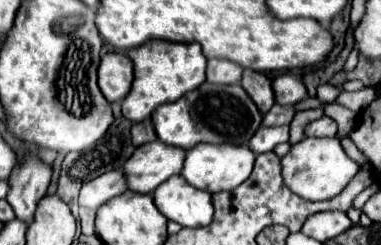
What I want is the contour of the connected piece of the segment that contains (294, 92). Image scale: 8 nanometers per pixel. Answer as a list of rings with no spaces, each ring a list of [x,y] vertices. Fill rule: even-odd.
[[[278,74],[272,80],[272,88],[274,88],[276,104],[282,104],[282,106],[294,106],[306,96],[306,88],[302,80],[296,78],[294,74]]]

